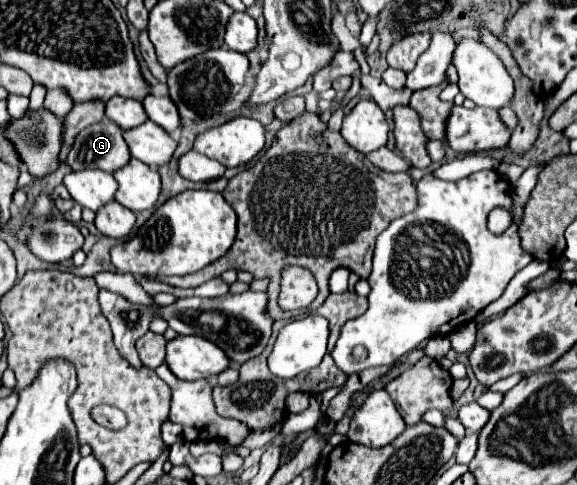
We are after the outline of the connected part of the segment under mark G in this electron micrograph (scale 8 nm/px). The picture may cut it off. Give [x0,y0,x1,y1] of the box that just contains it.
[67,120,131,172]

